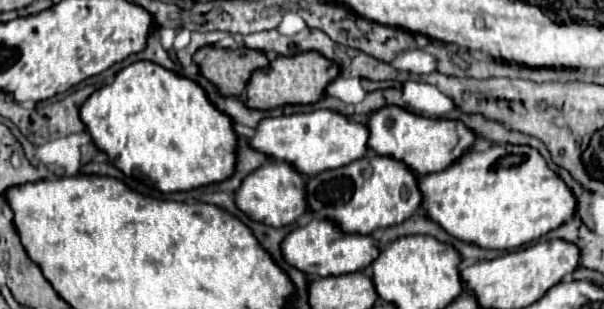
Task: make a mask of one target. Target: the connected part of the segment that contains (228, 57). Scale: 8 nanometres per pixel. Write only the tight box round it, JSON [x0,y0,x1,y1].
[195,47,269,95]

